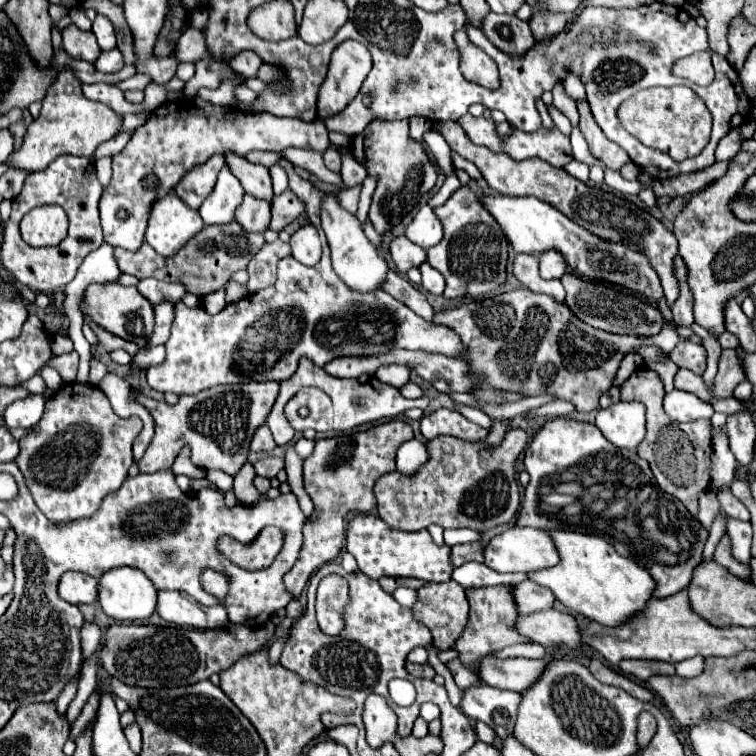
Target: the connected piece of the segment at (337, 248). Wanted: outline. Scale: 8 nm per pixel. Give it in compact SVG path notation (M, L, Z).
M327 193L321 199L321 227L323 227L327 241L329 241L329 247L331 247L333 269L343 279L343 283L355 291L361 291L361 293L367 293L367 291L381 287L381 283L385 281L385 275L389 271L387 261L383 257L379 257L377 249L363 235L361 221L353 213L345 211L339 205L335 193Z

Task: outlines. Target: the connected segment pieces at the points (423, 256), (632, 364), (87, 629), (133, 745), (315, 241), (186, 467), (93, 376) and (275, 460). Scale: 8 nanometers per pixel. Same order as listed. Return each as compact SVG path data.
M395 237L391 241L391 255L397 263L397 269L405 275L411 267L419 267L427 261L427 251L415 243L411 243L407 237Z
M629 353L623 361L621 361L621 367L619 367L619 373L615 375L615 385L613 387L619 387L623 381L629 379L629 375L637 369L637 365L643 363L643 357L637 355L637 353Z
M83 623L83 627L81 627L83 661L87 661L99 649L99 639L101 639L101 629L93 623Z
M133 723L129 727L124 728L123 732L125 733L131 750L139 754L142 748L142 735L137 723Z
M307 223L303 227L299 227L293 235L291 235L291 249L293 249L293 257L303 263L303 265L315 265L321 257L321 241L319 241L319 233L317 229Z
M183 447L179 451L179 455L175 457L175 463L173 463L171 471L175 475L187 475L189 479L201 479L201 477L205 477L205 471L193 465L193 461L191 461L191 449L187 449L187 447Z
M91 359L91 369L89 369L89 383L91 385L99 385L99 381L109 373L109 369L97 361L97 359Z
M263 457L263 459L255 461L253 467L255 467L257 475L267 475L271 479L285 467L285 459L283 457Z

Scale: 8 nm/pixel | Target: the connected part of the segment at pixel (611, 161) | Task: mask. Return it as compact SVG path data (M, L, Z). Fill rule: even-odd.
M579 101L577 103L579 107L579 113L581 113L581 123L579 123L579 129L583 133L583 137L587 139L589 143L589 151L595 159L599 159L607 169L621 169L625 163L629 163L629 157L627 157L627 151L621 149L619 145L607 141L607 137L603 135L603 131L599 129L599 125L595 123L591 111L589 111L589 105L587 101Z

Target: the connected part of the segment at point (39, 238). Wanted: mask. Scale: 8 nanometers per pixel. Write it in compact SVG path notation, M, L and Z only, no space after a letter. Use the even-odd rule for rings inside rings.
M59 205L36 207L23 217L20 233L31 247L59 245L67 235L67 215Z

